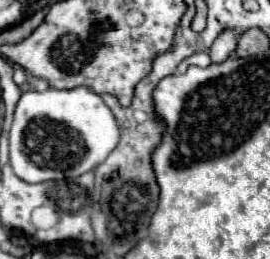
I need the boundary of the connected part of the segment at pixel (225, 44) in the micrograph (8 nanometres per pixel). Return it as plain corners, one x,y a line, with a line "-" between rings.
224,31
224,33
220,33
220,37
212,43
212,47
210,47
210,57
212,57
212,61
214,63
222,63
224,59
228,59
232,53
234,53
234,49
236,49
236,37
234,37
234,33
232,31

